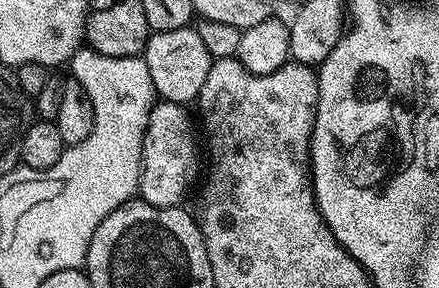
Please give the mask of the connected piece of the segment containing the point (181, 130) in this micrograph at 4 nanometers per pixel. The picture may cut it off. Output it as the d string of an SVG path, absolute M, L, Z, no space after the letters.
M161 100L150 110L142 146L139 198L154 208L170 208L183 204L182 199L193 185L200 169L198 145L189 108L180 103Z

